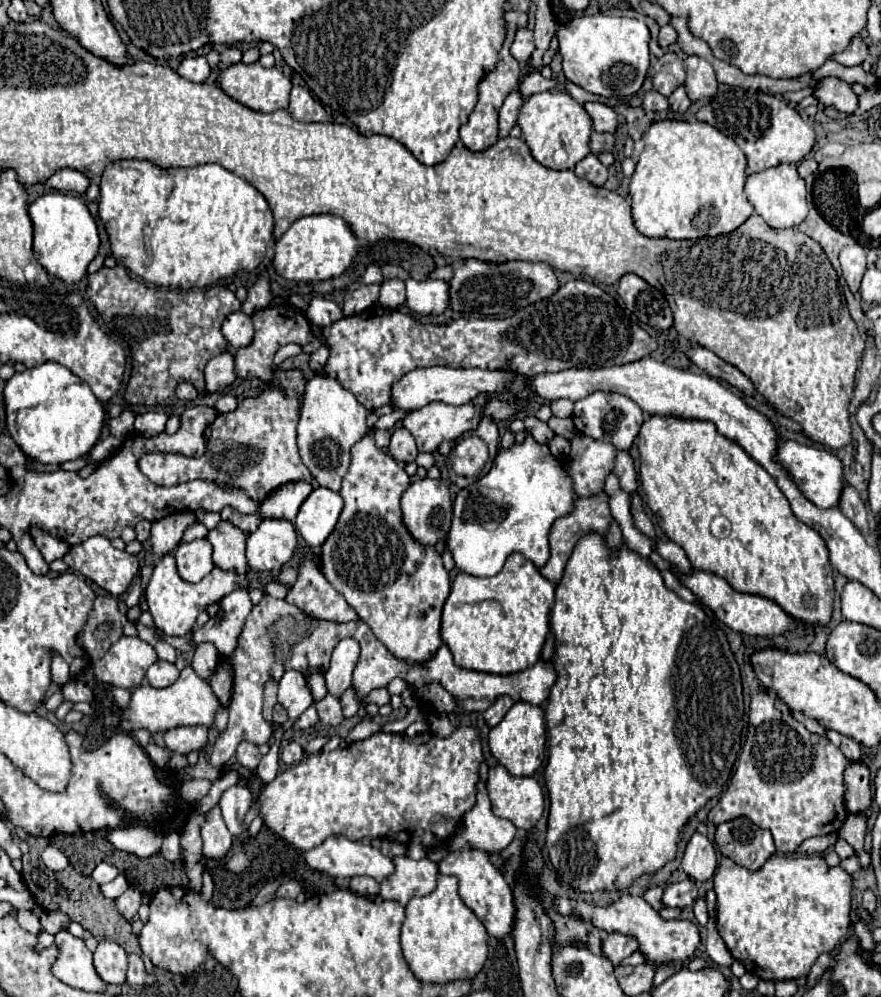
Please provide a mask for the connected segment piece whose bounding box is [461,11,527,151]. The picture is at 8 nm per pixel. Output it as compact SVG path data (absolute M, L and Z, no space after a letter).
M505 11L505 21L507 21L507 37L505 37L503 49L499 53L499 63L497 63L495 71L491 71L479 83L479 101L477 101L477 107L473 109L473 113L469 117L469 123L461 127L461 141L463 141L463 145L469 151L485 151L485 149L489 149L491 145L497 143L497 139L499 139L499 121L497 121L499 109L501 109L505 97L513 91L515 83L519 83L519 77L521 77L521 65L511 57L509 47L511 47L511 43L515 39L517 29L527 27L527 13L523 13L523 11Z

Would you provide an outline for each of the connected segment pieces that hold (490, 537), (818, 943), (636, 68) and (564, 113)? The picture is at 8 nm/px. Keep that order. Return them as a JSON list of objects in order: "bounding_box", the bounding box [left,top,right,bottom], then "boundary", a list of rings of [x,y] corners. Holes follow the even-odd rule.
[{"bounding_box":[447,435,577,577],"boundary":[[[527,435],[523,445],[515,443],[511,449],[499,451],[489,473],[477,481],[477,489],[487,499],[471,499],[469,487],[461,489],[455,497],[455,513],[447,547],[455,559],[457,569],[475,577],[493,577],[503,569],[503,563],[511,555],[511,551],[525,555],[537,569],[543,567],[549,559],[549,527],[557,517],[567,515],[573,509],[573,499],[577,497],[563,463],[549,453],[547,445],[539,445],[533,437]]]},{"bounding_box":[715,855,851,981],"boundary":[[[773,855],[759,871],[751,873],[731,859],[721,859],[715,877],[717,895],[717,929],[729,947],[731,955],[739,959],[747,971],[757,973],[761,979],[781,981],[807,977],[811,965],[821,953],[835,951],[849,933],[851,913],[851,875],[839,865],[829,867],[821,855]]]},{"bounding_box":[557,13,649,97],"boundary":[[[606,13],[571,19],[557,33],[565,77],[589,93],[627,97],[641,89],[649,69],[649,29],[643,21]],[[615,67],[615,69],[613,69]]]},{"bounding_box":[517,91,593,169],"boundary":[[[545,91],[531,95],[519,109],[517,125],[523,131],[523,139],[531,149],[531,155],[549,169],[575,169],[575,165],[591,155],[589,139],[593,133],[593,121],[583,105],[579,105],[565,91]]]}]

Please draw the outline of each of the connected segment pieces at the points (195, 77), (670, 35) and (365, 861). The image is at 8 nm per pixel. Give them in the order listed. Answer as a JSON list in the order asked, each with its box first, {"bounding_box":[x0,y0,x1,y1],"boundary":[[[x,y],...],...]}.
[{"bounding_box":[177,57,211,83],"boundary":[[[185,57],[177,69],[177,73],[193,83],[205,83],[205,79],[209,77],[211,69],[205,57]]]},{"bounding_box":[659,25,677,49],"boundary":[[[671,25],[661,27],[661,31],[659,31],[659,45],[661,45],[663,49],[667,49],[667,47],[673,45],[673,43],[677,43],[677,31],[675,31]]]},{"bounding_box":[305,835,393,881],"boundary":[[[331,835],[325,843],[321,843],[319,847],[313,847],[309,851],[305,851],[305,863],[321,873],[333,875],[333,877],[355,877],[355,875],[367,875],[373,877],[377,881],[383,881],[387,875],[391,875],[393,871],[393,863],[389,857],[385,857],[379,849],[371,847],[369,843],[361,843],[361,841],[351,841],[345,835]]]}]

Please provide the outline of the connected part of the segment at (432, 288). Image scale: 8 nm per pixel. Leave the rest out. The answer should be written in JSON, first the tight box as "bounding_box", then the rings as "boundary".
{"bounding_box":[405,277,447,315],"boundary":[[[409,277],[407,285],[407,301],[405,307],[415,315],[441,315],[447,309],[447,281],[415,281]]]}

